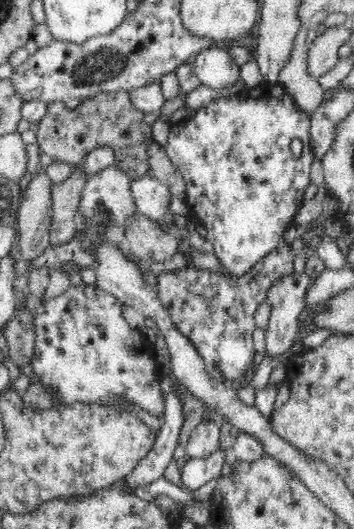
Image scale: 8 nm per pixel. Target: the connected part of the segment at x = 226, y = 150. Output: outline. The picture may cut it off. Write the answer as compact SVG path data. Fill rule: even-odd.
M260 81L254 91L243 90L239 95L222 96L214 99L209 104L203 103L199 108L193 110L191 115L177 124L172 124L169 131L167 143L164 145L169 159L175 168L182 173L186 181L185 203L189 211L201 221L207 233L207 240L211 242L215 249L215 255L225 268L225 275L239 278L247 274L258 262L261 262L271 251L274 251L284 241L284 233L291 223L294 223L294 216L303 205L305 199L305 188L310 184L309 171L313 163L314 153L310 142L310 116L301 111L294 99L288 94L286 89L278 82ZM293 139L301 139L303 148L299 158L291 152Z

